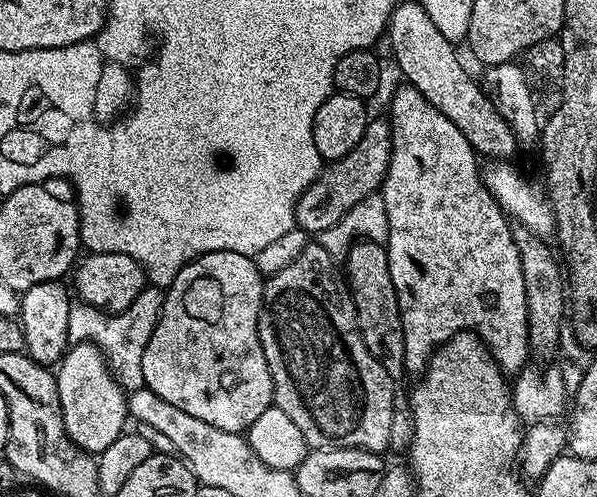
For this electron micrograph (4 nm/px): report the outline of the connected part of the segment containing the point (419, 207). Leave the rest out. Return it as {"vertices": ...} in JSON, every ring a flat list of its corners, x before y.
{"vertices":[[402,85,395,91,391,99,391,156,389,157,389,169,383,178,381,194,385,201,385,213,389,213,389,237,386,241,387,256,389,257,389,277,393,277,393,289,397,289,397,301,401,309,401,321,405,333,405,357,403,358,406,370,419,373,426,368,428,359,431,358,436,347,452,339,460,331,470,331,479,336,491,349,495,356,495,362,504,373,519,371,529,360,529,344,527,341,527,306,525,305,525,277,521,277,521,257,517,253,517,245,513,241,512,226,509,224,508,216,497,200,491,196,489,189,483,185,481,174,481,163,477,153,465,141,465,133,445,117,429,101,425,101,416,87]]}

